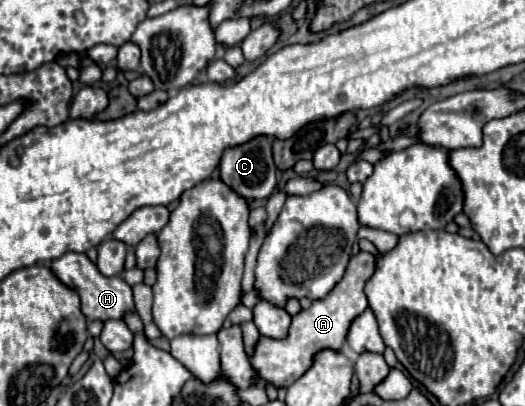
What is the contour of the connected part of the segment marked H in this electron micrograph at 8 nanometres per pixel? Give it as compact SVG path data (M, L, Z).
M68 252L62 258L54 260L50 264L52 272L74 292L78 292L80 300L82 300L82 312L88 320L98 320L98 322L106 322L106 320L120 320L124 318L128 312L134 312L134 300L132 300L132 288L120 278L120 276L102 276L98 272L98 268L88 260L86 254L76 254L76 252Z

